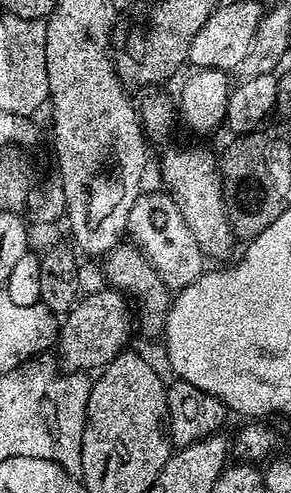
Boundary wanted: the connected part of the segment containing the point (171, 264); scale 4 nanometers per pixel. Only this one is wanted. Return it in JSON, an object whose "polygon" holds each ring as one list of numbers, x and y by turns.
{"polygon":[[165,191,139,193,136,203,132,203,132,211,128,214,126,229,129,240,141,249,142,254,149,259,150,266,157,269,162,281,170,286,171,290,177,291,188,287,202,277,204,272,202,248,192,236,188,223,184,223,184,215,180,215,180,207,169,193]]}

